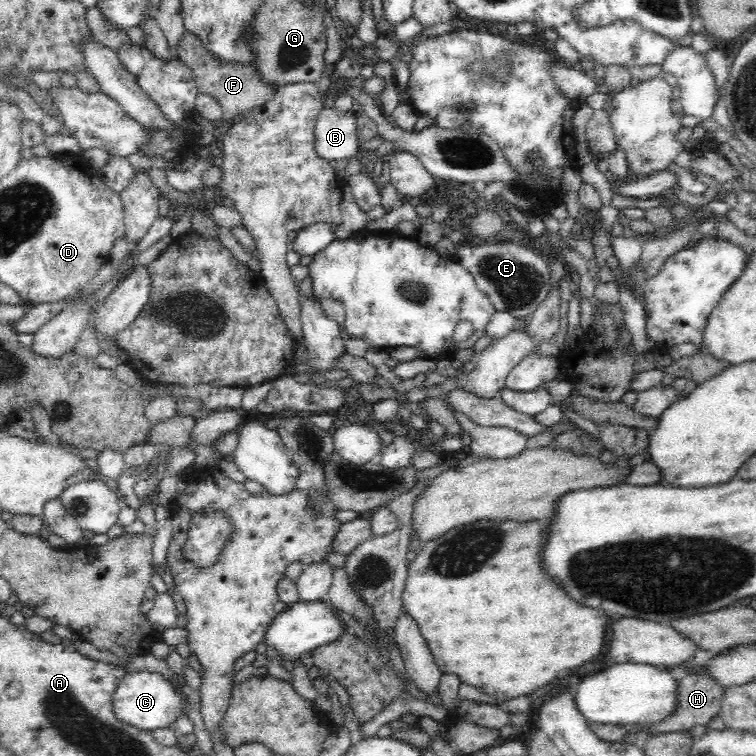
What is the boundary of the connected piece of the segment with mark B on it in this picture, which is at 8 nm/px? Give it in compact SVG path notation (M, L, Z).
M324 108L315 122L315 149L322 159L342 160L356 156L360 143L356 139L356 117L354 110L340 112Z

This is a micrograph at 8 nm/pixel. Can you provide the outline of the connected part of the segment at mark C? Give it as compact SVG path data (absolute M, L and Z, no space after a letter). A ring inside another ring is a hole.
M137 672L127 673L112 694L112 708L116 719L128 725L140 727L143 731L167 728L182 714L182 698L172 687L172 683L160 673Z

